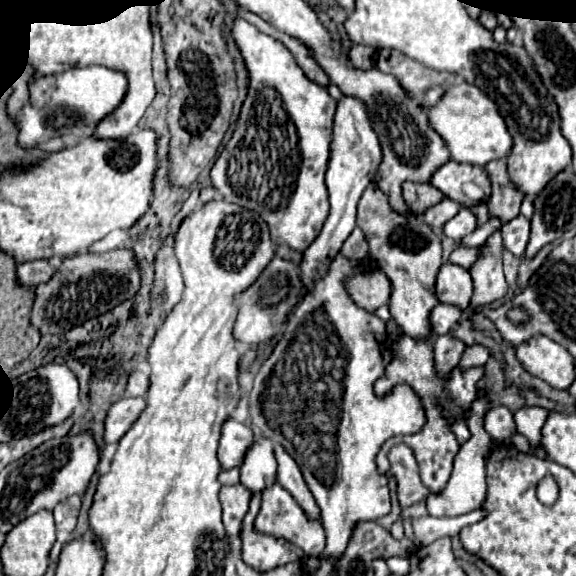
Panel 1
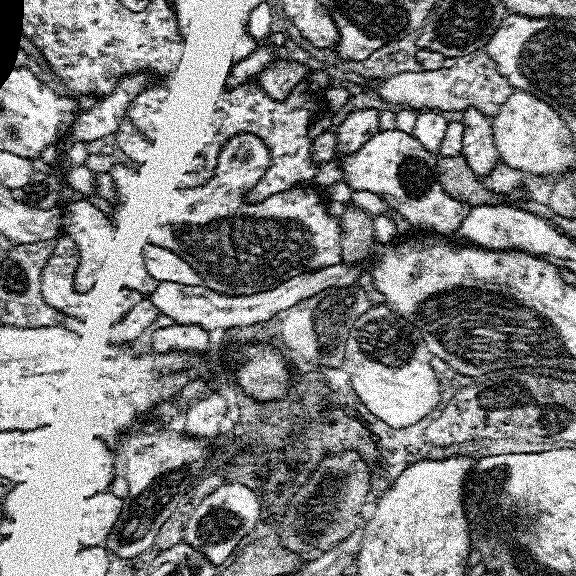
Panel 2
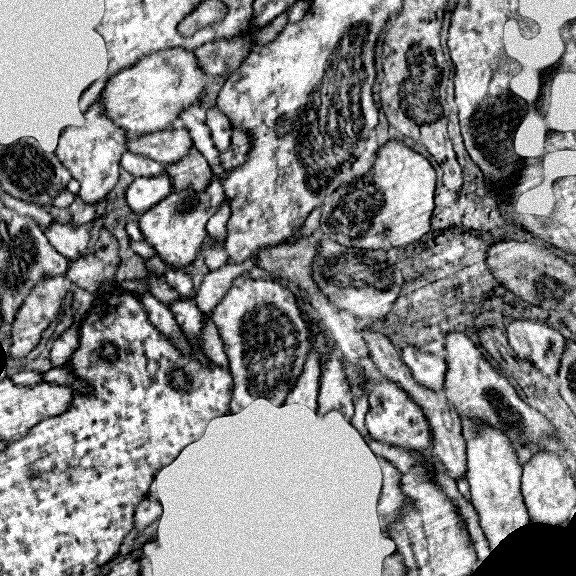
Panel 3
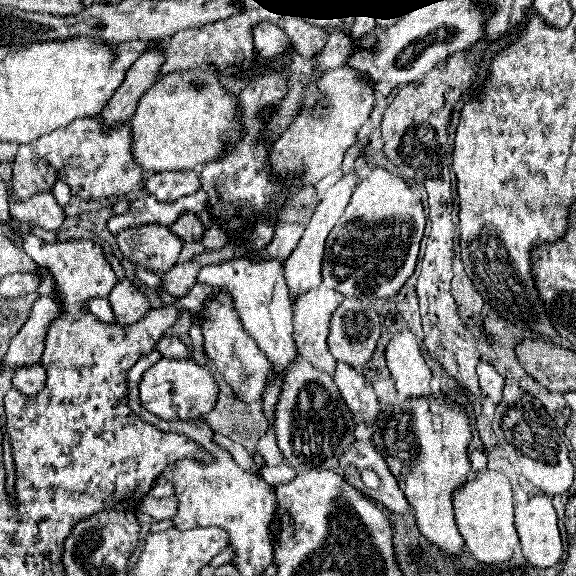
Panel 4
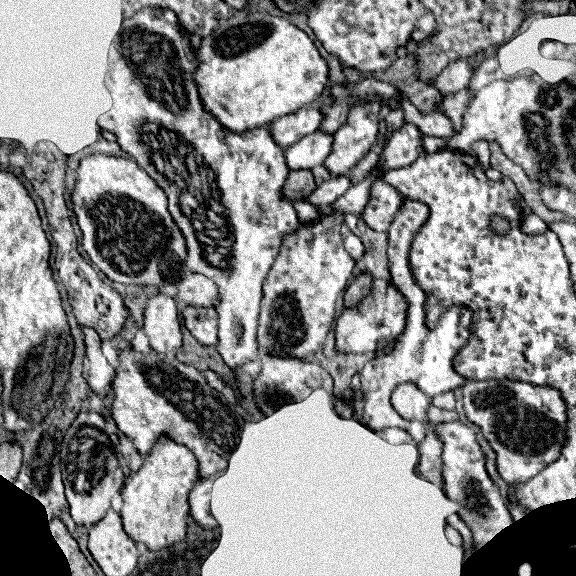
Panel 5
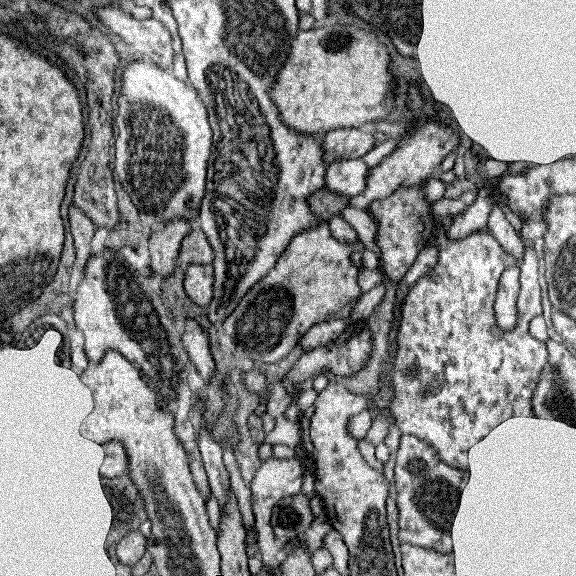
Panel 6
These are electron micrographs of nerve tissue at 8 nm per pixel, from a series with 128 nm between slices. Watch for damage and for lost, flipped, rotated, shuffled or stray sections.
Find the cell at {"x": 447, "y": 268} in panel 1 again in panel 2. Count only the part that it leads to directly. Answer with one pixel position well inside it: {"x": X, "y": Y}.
{"x": 358, "y": 126}

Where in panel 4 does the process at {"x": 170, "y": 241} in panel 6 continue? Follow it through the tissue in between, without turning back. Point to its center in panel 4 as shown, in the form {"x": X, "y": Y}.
{"x": 411, "y": 377}

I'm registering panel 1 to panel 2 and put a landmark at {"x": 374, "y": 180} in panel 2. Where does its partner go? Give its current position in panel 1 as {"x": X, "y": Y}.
{"x": 397, "y": 273}

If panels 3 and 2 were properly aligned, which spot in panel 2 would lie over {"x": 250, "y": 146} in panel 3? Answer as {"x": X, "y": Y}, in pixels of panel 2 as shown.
{"x": 473, "y": 250}

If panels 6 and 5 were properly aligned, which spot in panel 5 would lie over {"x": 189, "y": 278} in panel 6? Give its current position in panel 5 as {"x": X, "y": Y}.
{"x": 194, "y": 320}

